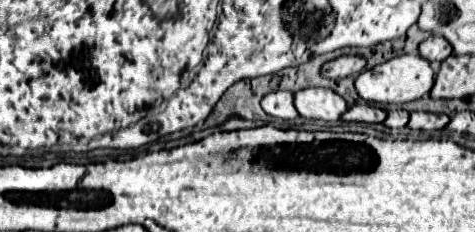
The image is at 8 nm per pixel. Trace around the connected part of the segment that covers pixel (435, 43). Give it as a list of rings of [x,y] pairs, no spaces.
[[[439,35],[429,37],[429,39],[425,39],[425,41],[419,45],[419,55],[421,55],[423,59],[427,59],[429,63],[441,63],[441,61],[445,61],[451,53],[453,53],[451,43],[445,41],[445,39],[439,37]]]

